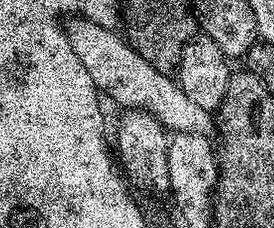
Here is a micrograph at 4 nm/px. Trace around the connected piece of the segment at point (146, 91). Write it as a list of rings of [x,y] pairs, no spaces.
[[[73,16],[69,22],[67,19],[66,33],[70,48],[74,48],[74,56],[78,56],[82,68],[86,68],[90,80],[94,80],[97,91],[105,99],[113,98],[120,108],[144,110],[163,124],[168,132],[213,133],[213,111],[194,104],[171,73],[163,74],[159,65],[147,62],[121,35],[119,38],[116,30],[106,30],[90,20]]]

